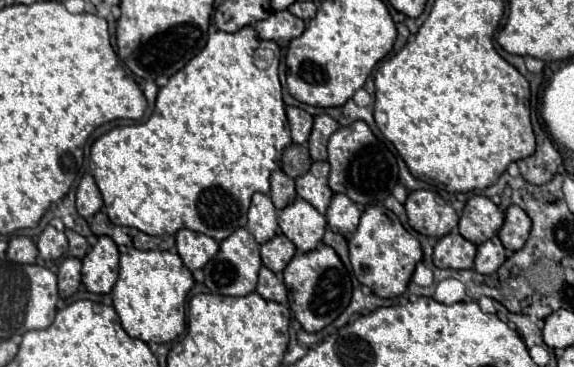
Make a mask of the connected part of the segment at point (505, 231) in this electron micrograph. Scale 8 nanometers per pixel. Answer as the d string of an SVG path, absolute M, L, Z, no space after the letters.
M511 205L505 211L505 223L499 229L499 239L505 245L505 249L519 251L525 245L529 231L531 231L531 219L527 217L527 213L521 207Z

